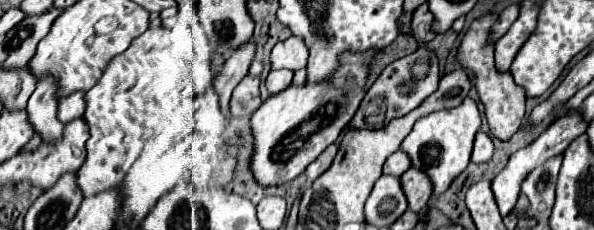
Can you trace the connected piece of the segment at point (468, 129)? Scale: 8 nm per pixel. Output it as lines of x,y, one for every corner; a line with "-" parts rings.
466,96
456,108
438,110
418,118
412,132
402,142
402,150
410,154
414,168
426,170
426,174
430,174
430,180
434,182
434,194
442,194
442,190
446,190
446,186
450,186
450,182
468,166
474,136
478,130
480,130
478,106
472,98

